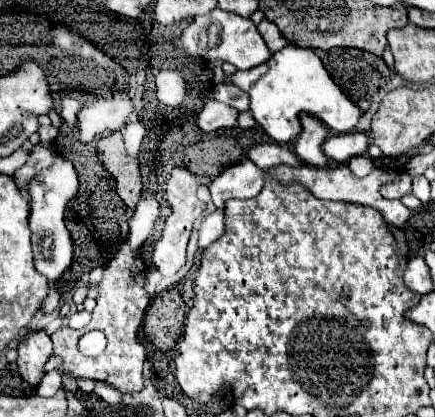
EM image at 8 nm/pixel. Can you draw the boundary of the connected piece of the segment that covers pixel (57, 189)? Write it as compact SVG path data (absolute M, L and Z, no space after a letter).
M57 157L51 169L45 169L29 189L29 199L31 199L31 241L33 241L33 253L35 253L35 269L45 275L51 283L55 283L73 263L73 239L65 227L65 205L69 199L75 197L79 187L77 173L73 169L73 163L65 157Z

